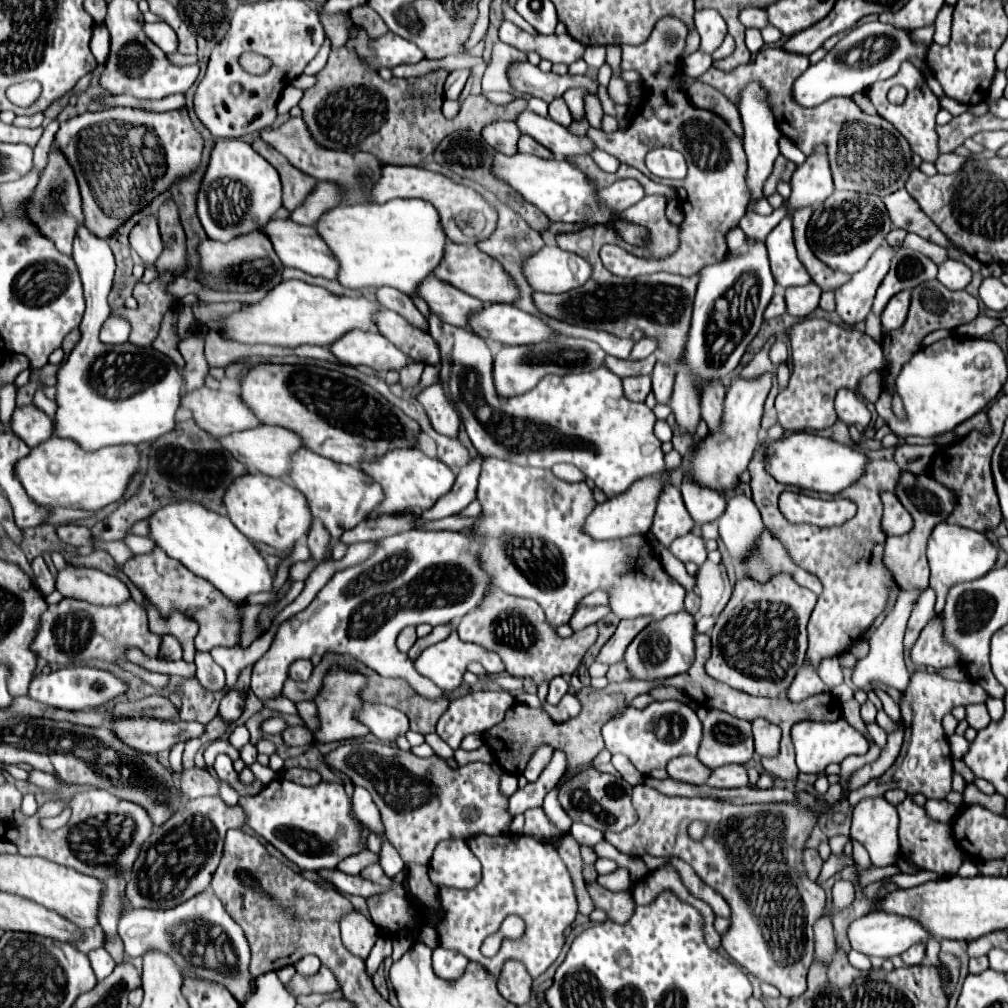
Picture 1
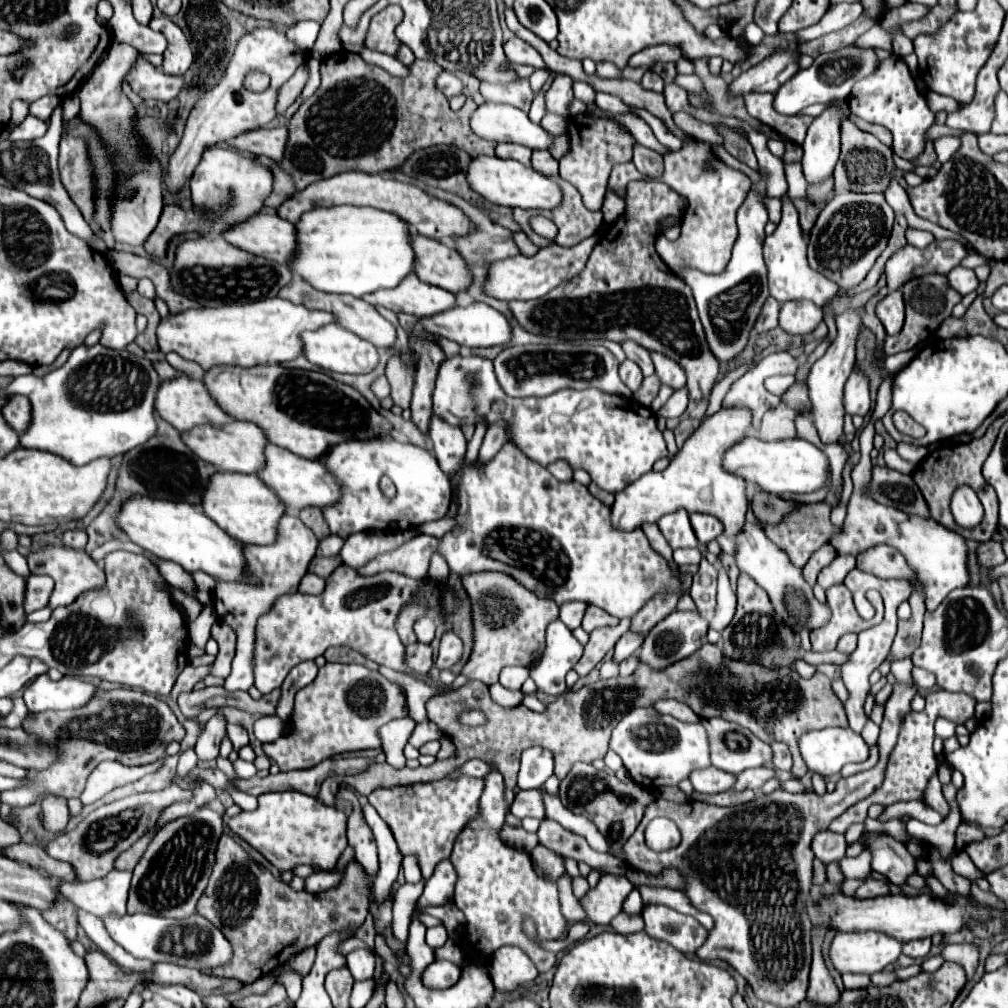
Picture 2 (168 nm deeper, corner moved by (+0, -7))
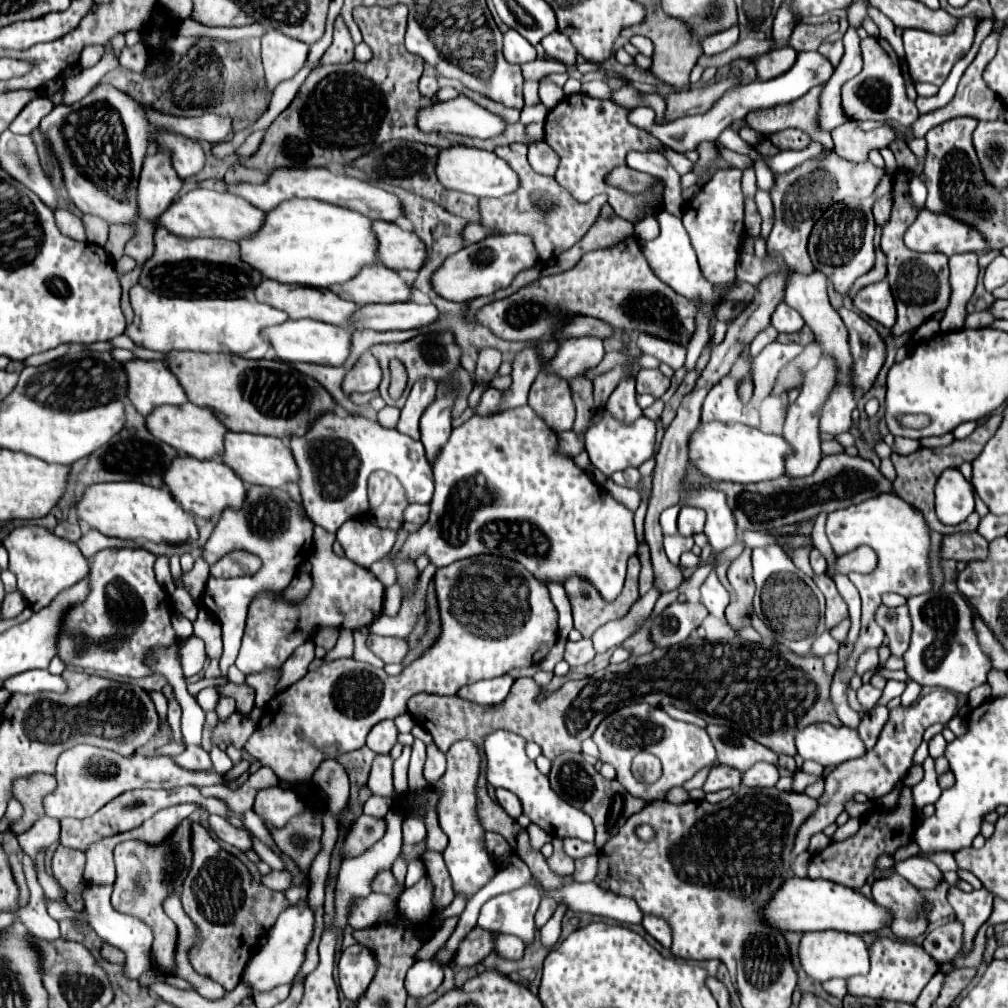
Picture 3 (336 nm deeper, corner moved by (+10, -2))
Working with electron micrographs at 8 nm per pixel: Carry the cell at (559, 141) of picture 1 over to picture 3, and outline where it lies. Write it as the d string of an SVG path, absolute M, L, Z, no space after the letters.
M466 95L446 103L434 103L428 111L420 111L418 127L422 131L448 131L478 139L498 137L506 131L504 117L484 109Z

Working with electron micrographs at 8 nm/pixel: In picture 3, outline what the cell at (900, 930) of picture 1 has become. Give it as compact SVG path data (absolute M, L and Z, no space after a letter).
M814 931L814 933L804 933L804 937L800 941L800 961L802 961L804 971L810 977L824 983L834 977L848 979L854 975L868 973L870 953L860 935L842 933L842 931Z

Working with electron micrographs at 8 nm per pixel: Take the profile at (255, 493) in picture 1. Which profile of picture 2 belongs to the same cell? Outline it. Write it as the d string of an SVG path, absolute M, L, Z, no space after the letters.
M216 472L202 494L202 510L224 532L240 544L272 544L276 540L276 526L286 512L284 504L256 474L230 474Z

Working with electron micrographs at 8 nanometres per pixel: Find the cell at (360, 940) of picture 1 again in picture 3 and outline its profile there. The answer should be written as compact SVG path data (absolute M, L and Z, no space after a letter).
M356 943L342 951L338 961L338 975L340 975L340 987L348 999L358 1001L358 997L370 985L374 973L376 965L372 953L364 945Z

